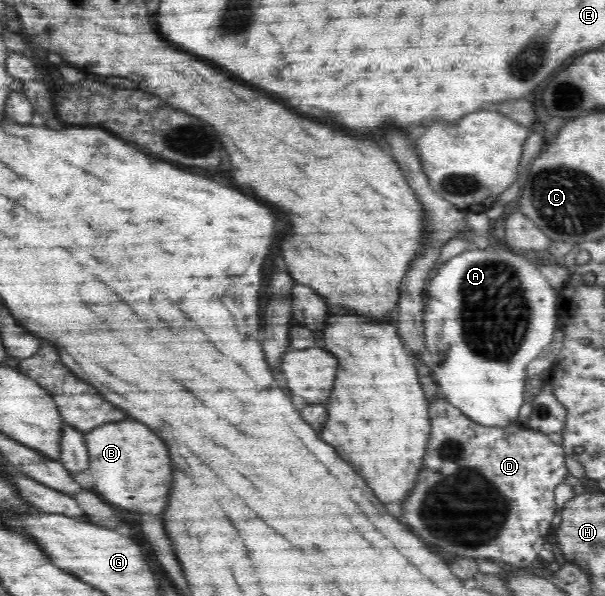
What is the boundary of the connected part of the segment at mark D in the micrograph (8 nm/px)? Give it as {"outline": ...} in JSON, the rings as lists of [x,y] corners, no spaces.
{"outline":[[[440,396],[434,403],[428,404],[429,418],[429,442],[425,445],[424,457],[421,458],[422,472],[418,476],[418,484],[414,488],[414,492],[410,494],[410,498],[404,502],[404,518],[406,522],[414,528],[412,532],[416,532],[422,540],[428,540],[430,546],[436,546],[444,552],[450,552],[460,559],[471,558],[477,561],[483,559],[500,560],[506,564],[512,564],[516,568],[531,568],[536,564],[543,562],[545,558],[544,543],[549,541],[552,534],[550,530],[550,522],[556,516],[556,502],[554,501],[554,488],[560,483],[564,483],[568,476],[568,468],[566,467],[566,454],[561,445],[555,444],[542,432],[538,432],[532,428],[524,427],[520,422],[515,421],[508,424],[506,428],[500,428],[494,425],[482,425],[478,421],[474,421],[471,417],[466,416],[459,408]]]}

